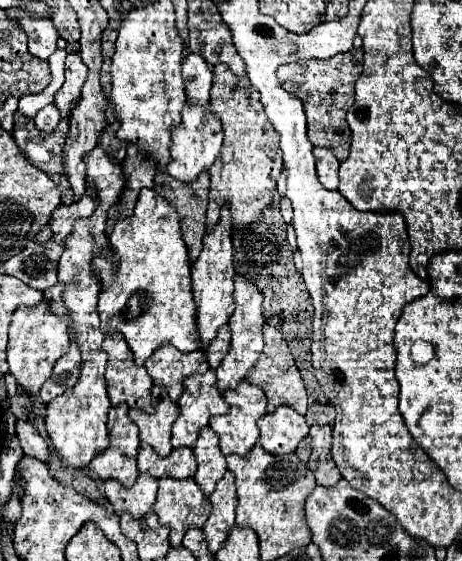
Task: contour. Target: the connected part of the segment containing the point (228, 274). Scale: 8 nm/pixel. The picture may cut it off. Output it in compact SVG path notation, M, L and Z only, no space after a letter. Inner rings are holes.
M227 205L221 211L219 223L205 233L203 249L199 257L191 265L193 277L193 297L197 303L197 331L201 337L201 349L209 345L209 341L217 335L217 329L225 325L235 311L233 303L233 243L231 243L231 213Z

